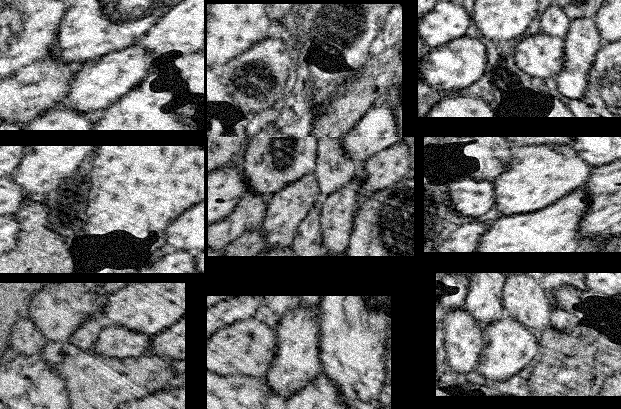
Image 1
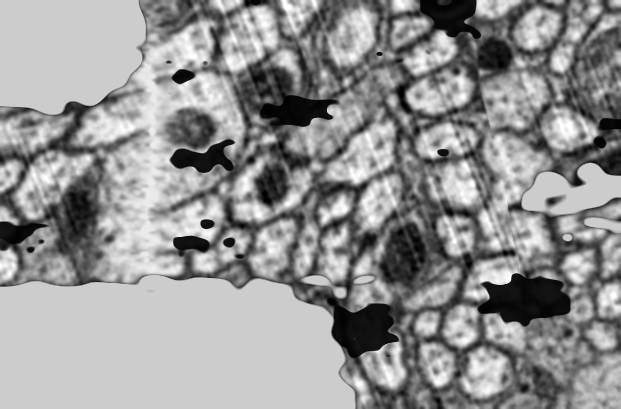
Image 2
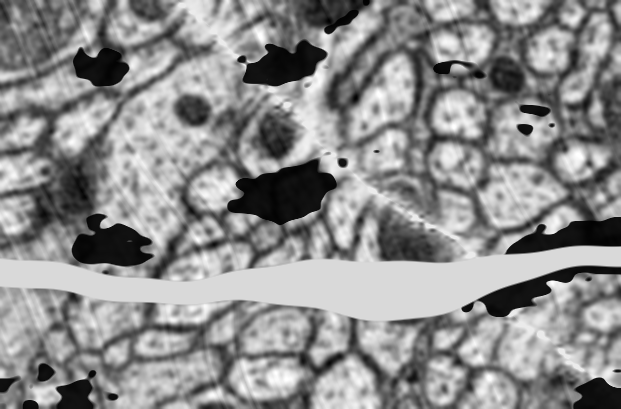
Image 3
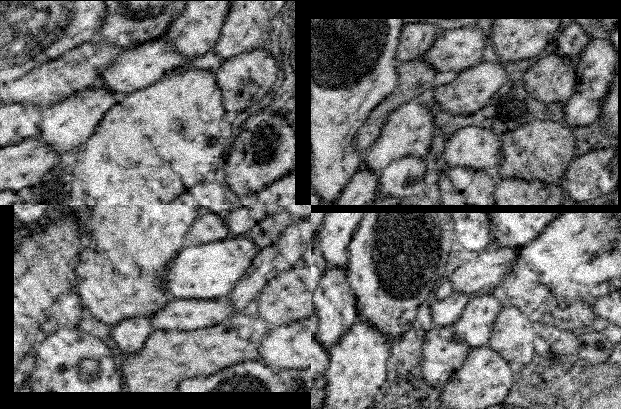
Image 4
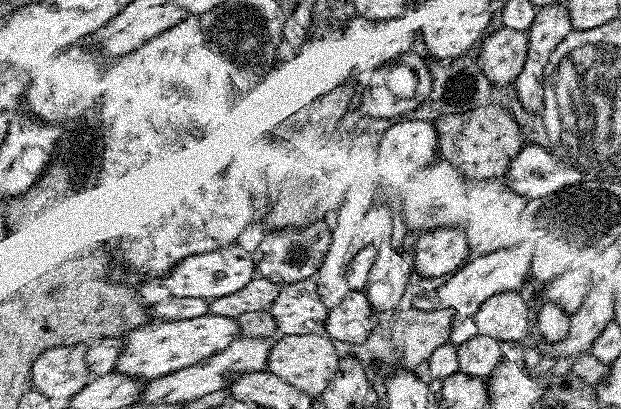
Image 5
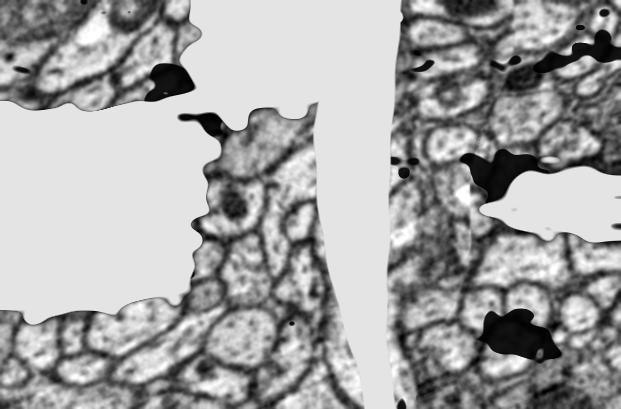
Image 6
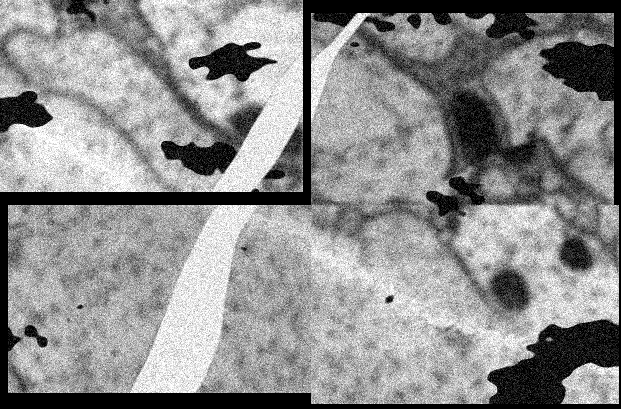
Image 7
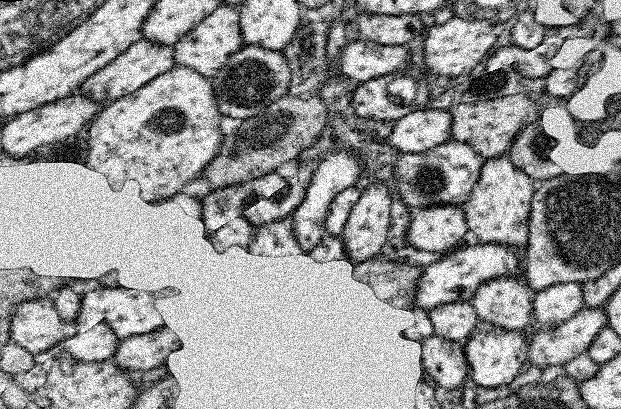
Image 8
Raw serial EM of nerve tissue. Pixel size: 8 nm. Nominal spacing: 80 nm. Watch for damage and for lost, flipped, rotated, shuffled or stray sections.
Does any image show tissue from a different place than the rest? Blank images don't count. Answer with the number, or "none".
7

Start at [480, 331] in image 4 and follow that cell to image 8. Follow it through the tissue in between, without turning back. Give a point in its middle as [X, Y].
[457, 321]

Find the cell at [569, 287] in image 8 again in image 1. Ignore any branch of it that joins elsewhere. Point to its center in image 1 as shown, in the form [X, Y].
[612, 278]

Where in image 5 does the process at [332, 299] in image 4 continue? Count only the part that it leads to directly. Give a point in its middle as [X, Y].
[347, 395]

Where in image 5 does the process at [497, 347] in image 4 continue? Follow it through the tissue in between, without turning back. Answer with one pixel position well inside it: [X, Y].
[504, 317]

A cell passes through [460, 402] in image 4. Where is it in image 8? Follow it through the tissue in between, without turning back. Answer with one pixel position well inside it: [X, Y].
[495, 357]

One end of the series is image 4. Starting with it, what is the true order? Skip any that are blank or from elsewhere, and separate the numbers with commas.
4, 3, 1, 2, 6, 5, 8

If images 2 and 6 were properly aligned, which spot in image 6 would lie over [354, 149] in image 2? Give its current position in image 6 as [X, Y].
[306, 152]

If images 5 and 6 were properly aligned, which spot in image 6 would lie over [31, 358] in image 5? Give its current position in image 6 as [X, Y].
[5, 329]

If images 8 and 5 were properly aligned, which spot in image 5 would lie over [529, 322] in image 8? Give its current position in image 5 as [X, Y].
[526, 326]

